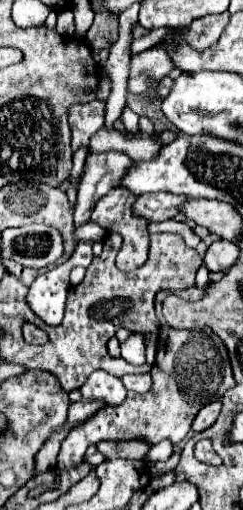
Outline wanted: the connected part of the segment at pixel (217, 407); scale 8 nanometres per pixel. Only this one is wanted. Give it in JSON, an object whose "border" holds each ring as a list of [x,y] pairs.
{"border":[[[220,400],[206,404],[206,406],[196,414],[194,424],[192,424],[192,430],[194,430],[194,432],[202,432],[202,430],[206,430],[210,424],[216,422],[220,410],[222,410],[222,402],[220,402]]]}

